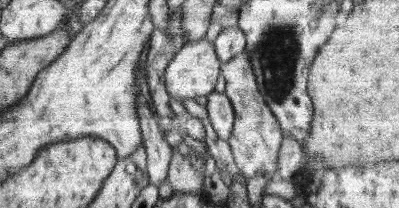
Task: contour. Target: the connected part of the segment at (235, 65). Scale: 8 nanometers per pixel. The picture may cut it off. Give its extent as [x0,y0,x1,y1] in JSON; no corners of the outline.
[220,49,283,183]

